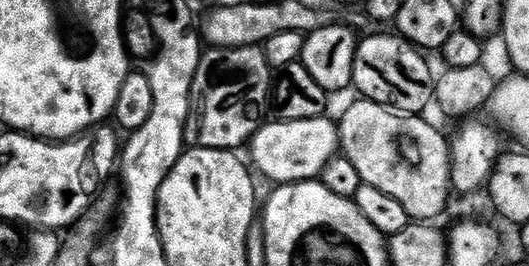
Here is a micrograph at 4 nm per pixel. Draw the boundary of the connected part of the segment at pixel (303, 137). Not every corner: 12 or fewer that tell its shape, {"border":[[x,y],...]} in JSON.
{"border":[[276,119],[251,137],[272,185],[322,177],[340,151],[334,119]]}

